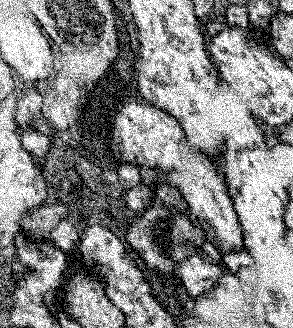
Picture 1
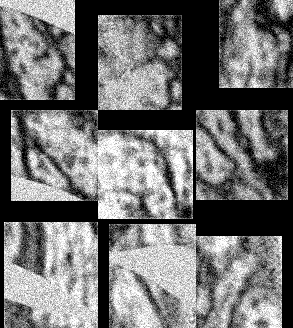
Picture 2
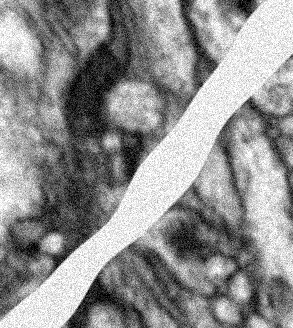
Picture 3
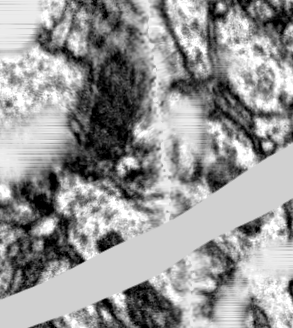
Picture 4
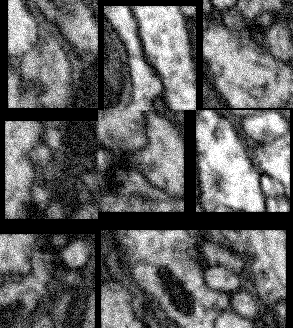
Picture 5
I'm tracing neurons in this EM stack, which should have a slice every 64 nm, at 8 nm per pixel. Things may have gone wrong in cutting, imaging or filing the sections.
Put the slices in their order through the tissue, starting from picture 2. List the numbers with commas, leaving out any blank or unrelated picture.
2, 1, 3, 5, 4

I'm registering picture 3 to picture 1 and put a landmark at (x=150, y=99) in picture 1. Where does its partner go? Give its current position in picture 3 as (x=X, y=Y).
(x=139, y=74)

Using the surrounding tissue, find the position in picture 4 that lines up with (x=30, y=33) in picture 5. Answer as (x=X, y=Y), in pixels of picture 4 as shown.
(x=56, y=18)

